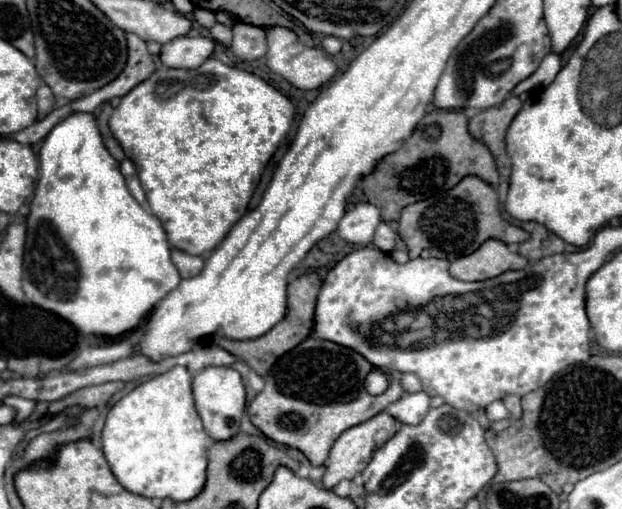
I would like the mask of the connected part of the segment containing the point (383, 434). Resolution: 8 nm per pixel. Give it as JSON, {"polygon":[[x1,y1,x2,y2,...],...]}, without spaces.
{"polygon":[[386,411,378,413,376,417,372,417,366,423,360,423,356,427,346,429,338,441,332,445,330,449,330,457,326,463,326,473,322,477,322,485,324,489,332,489,334,485,338,485,342,479,354,479,358,473,364,471,364,467,368,465,368,461,372,459,374,451,380,449,392,435,396,433,396,419,390,417]]}

